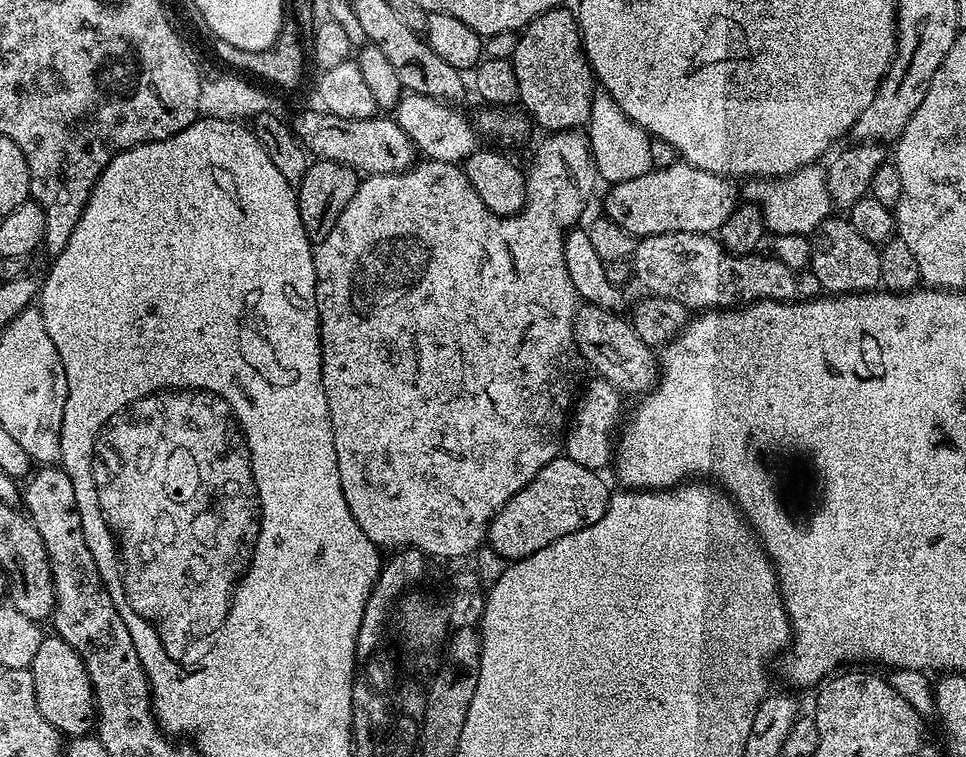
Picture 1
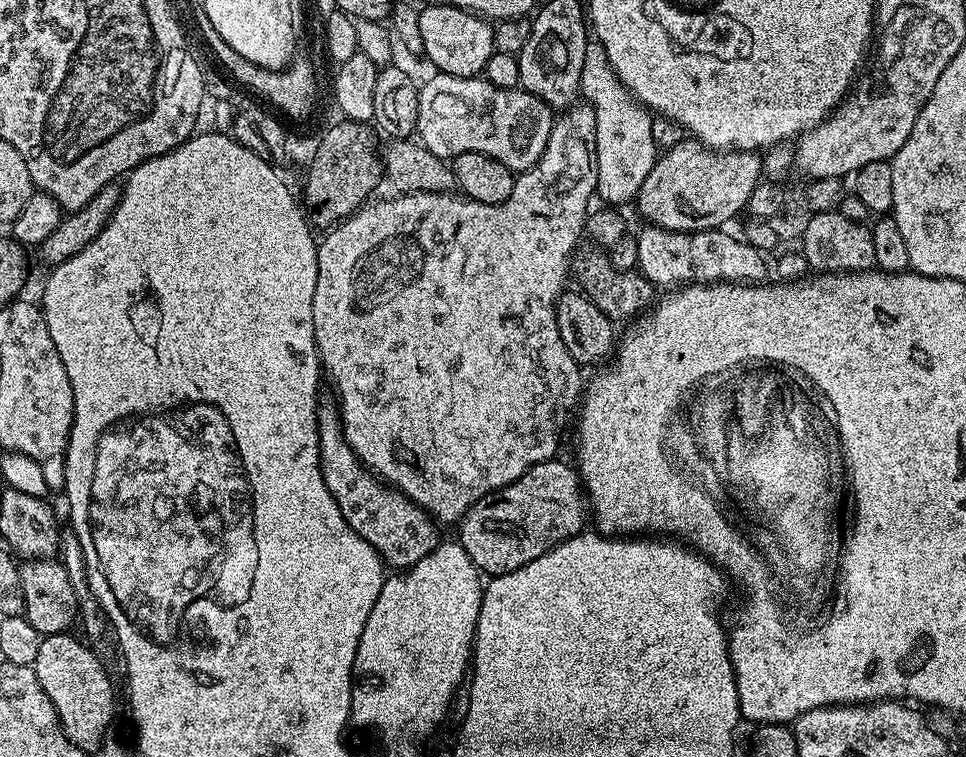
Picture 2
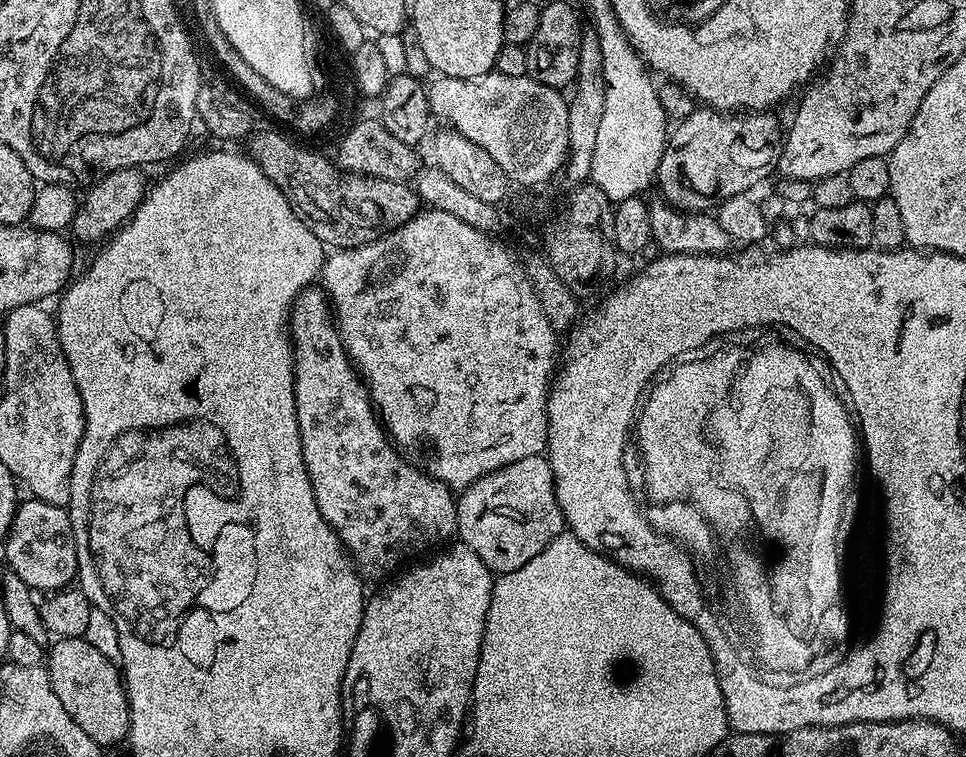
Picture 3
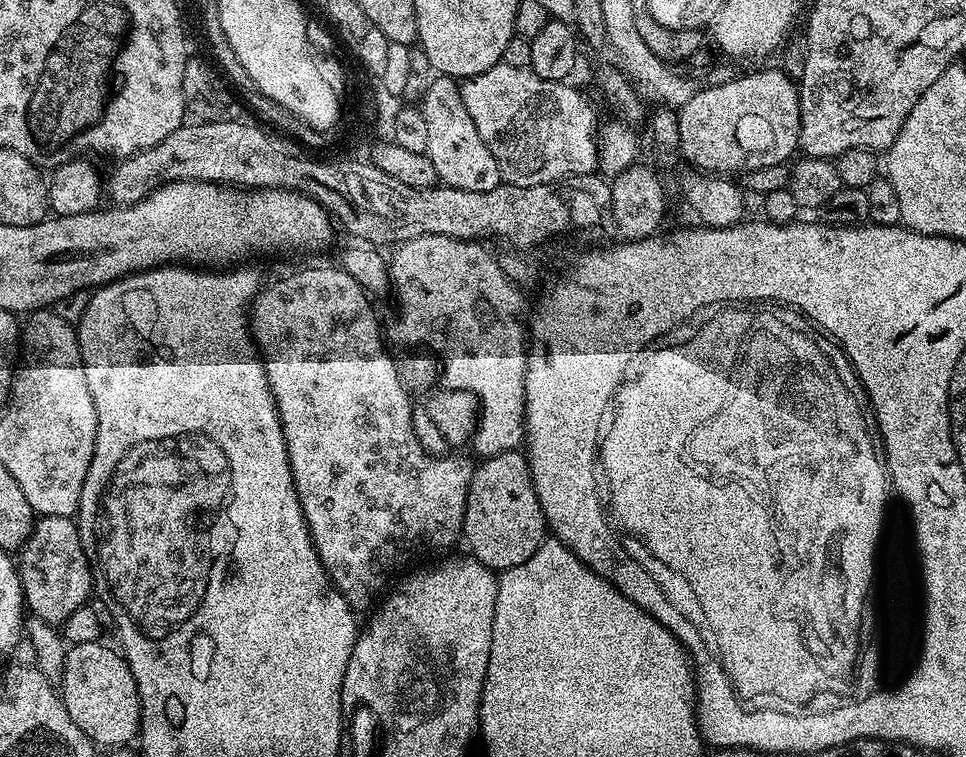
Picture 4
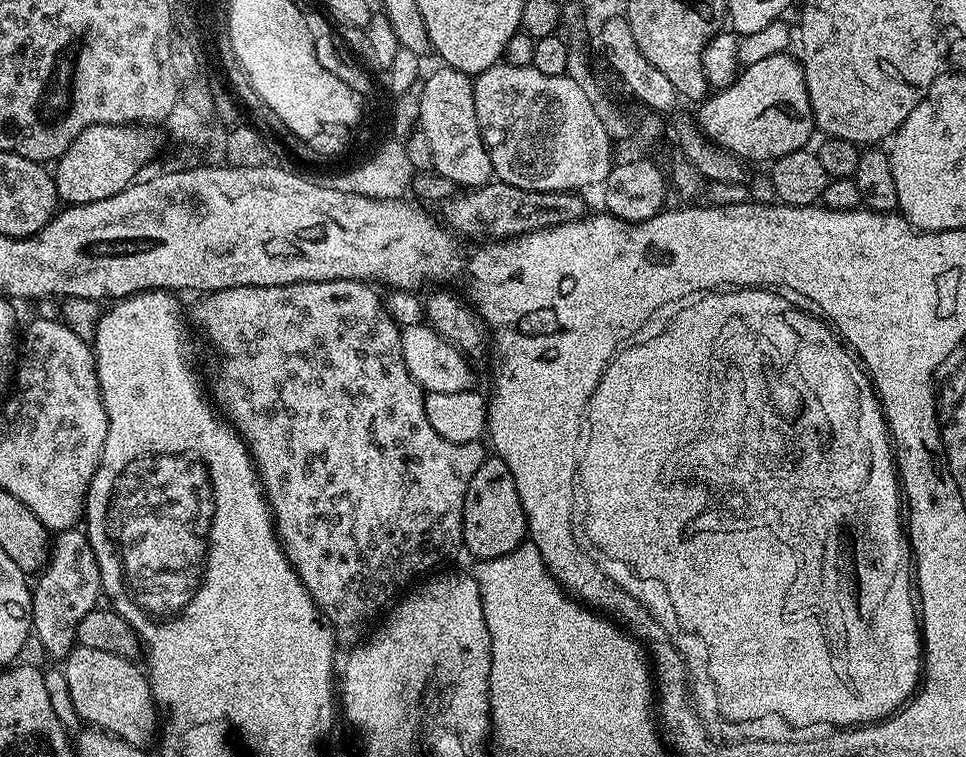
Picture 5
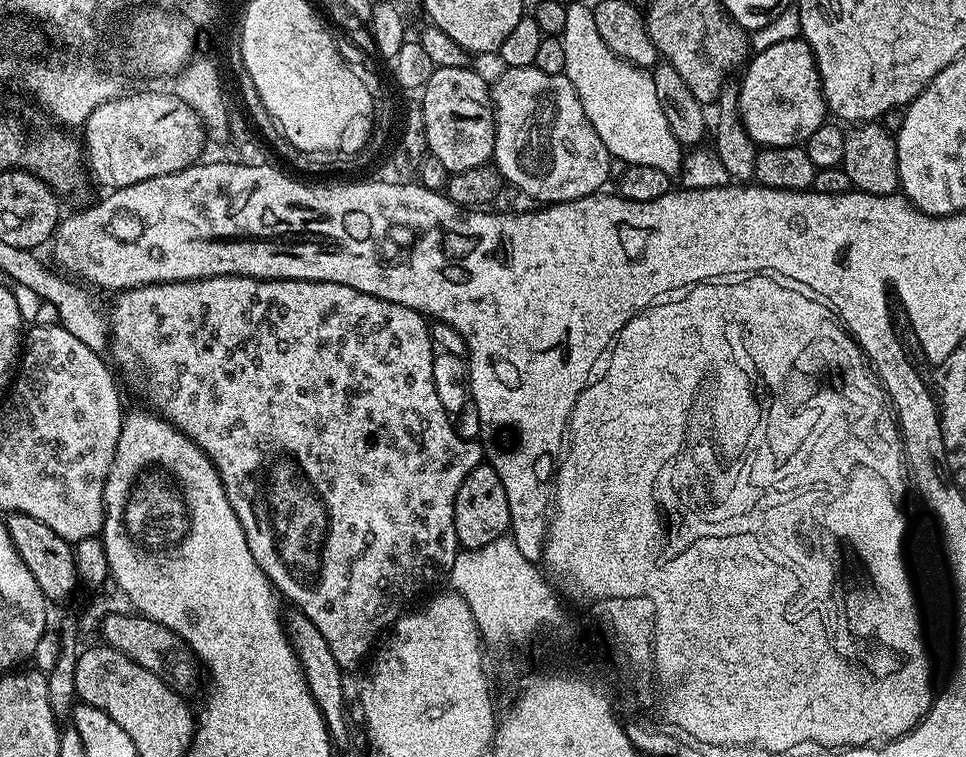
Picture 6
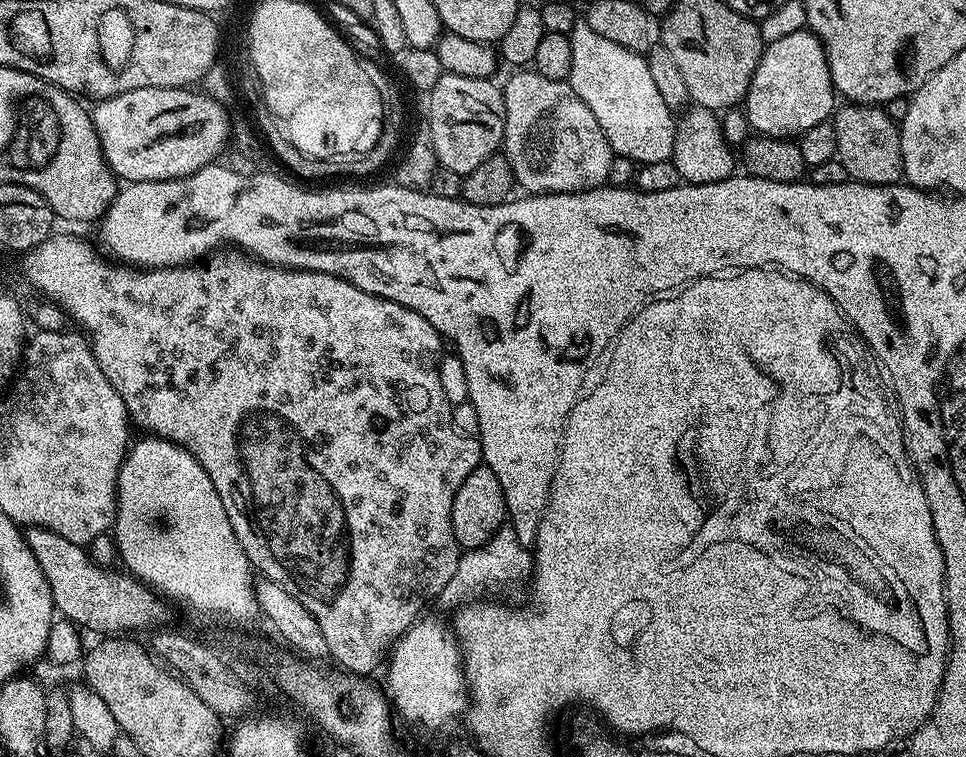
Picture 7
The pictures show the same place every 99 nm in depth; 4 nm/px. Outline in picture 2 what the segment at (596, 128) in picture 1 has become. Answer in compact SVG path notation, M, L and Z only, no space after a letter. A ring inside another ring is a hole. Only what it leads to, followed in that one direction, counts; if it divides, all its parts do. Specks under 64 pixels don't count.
M590 38L586 42L586 58L582 58L582 78L580 79L580 96L594 110L594 123L598 125L596 139L596 157L598 174L596 175L596 192L603 203L608 206L631 205L646 174L656 164L658 149L654 144L651 122L653 113L645 108L628 87L614 74L602 42Z

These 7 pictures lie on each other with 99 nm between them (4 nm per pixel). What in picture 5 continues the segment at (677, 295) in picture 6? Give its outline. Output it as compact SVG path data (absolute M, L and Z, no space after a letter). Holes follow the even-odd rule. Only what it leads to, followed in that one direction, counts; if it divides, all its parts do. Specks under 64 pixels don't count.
M771 280L769 284L762 286L738 286L730 282L722 282L712 284L708 288L695 288L693 292L683 292L681 296L676 296L673 300L666 301L665 304L652 307L652 313L629 336L624 336L620 340L620 344L624 344L624 348L628 348L628 352L632 352L632 348L640 348L646 342L660 340L660 336L668 336L668 332L672 332L672 328L676 328L676 320L680 320L680 316L684 316L684 312L692 312L692 308L700 308L700 304L704 304L704 300L712 300L712 296L736 296L736 292L745 292L745 290L747 292L764 292L764 296L776 296L776 300L784 300L784 304L788 304L788 308L792 308L792 312L800 312L800 316L808 316L808 320L816 320L816 324L820 324L820 328L824 328L824 332L828 332L828 336L832 336L832 340L836 340L836 348L840 348L840 352L844 352L844 356L848 356L848 360L852 360L852 364L856 364L856 372L860 372L860 376L864 376L864 384L868 384L868 396L872 396L872 404L876 404L876 412L880 412L880 428L884 428L884 444L888 444L888 468L892 468L892 480L895 484L900 484L902 478L900 440L896 440L896 428L892 428L892 416L888 416L888 400L884 400L884 392L880 392L880 384L876 384L872 364L868 364L868 360L864 360L860 348L856 348L856 344L852 344L852 340L848 340L848 336L844 336L840 324L836 324L836 320L832 320L832 316L828 316L828 311L821 304L816 304L816 300L812 300L812 296L806 295L805 292L799 292L797 288L791 288L790 285L783 284L781 280Z

